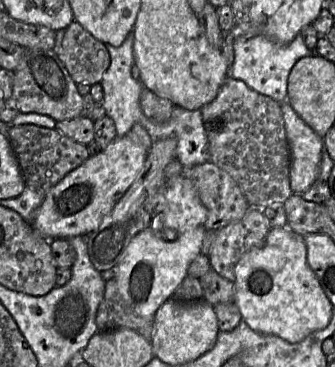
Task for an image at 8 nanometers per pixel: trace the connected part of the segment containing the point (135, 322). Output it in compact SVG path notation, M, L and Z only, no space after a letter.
M115 277L106 279L104 298L97 310L96 323L99 331L127 328L148 340L152 337L153 321L142 318L125 303Z

